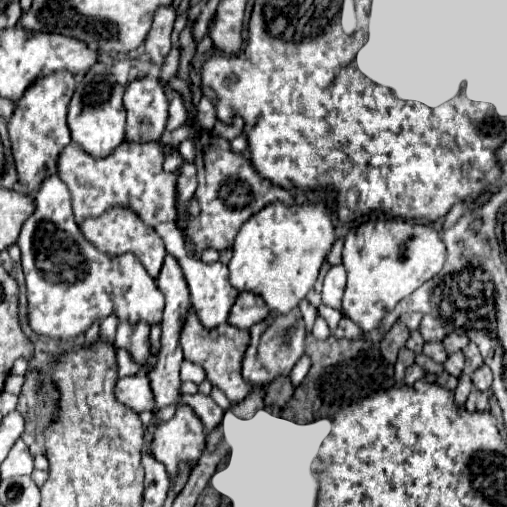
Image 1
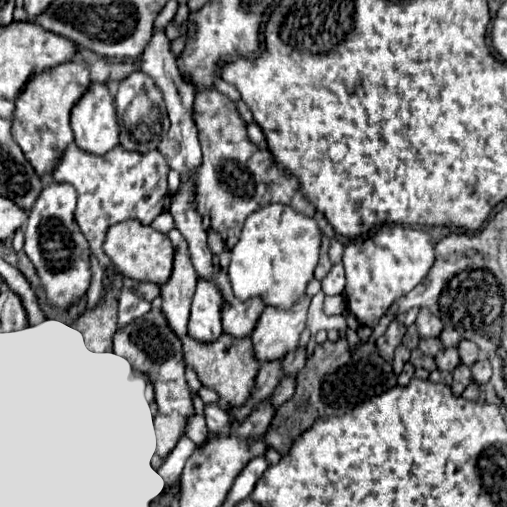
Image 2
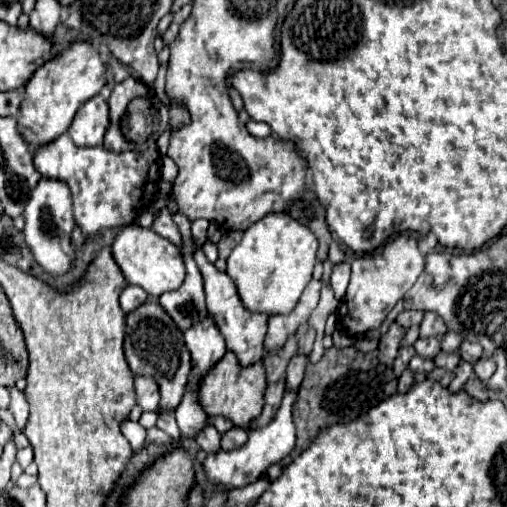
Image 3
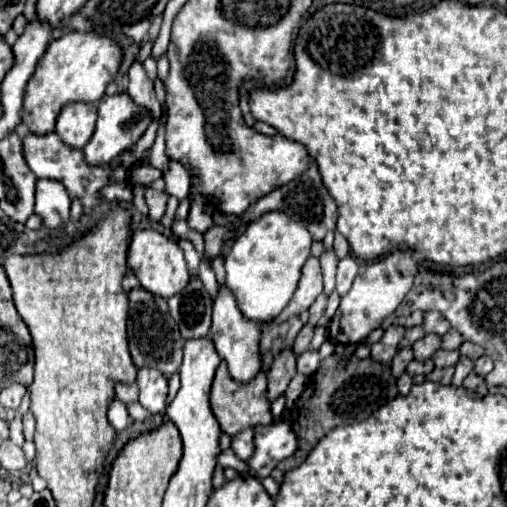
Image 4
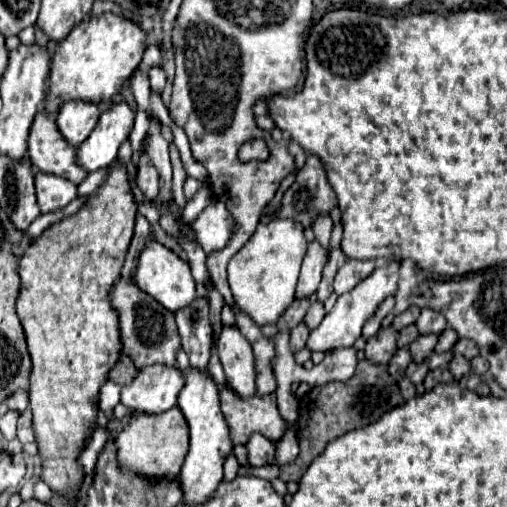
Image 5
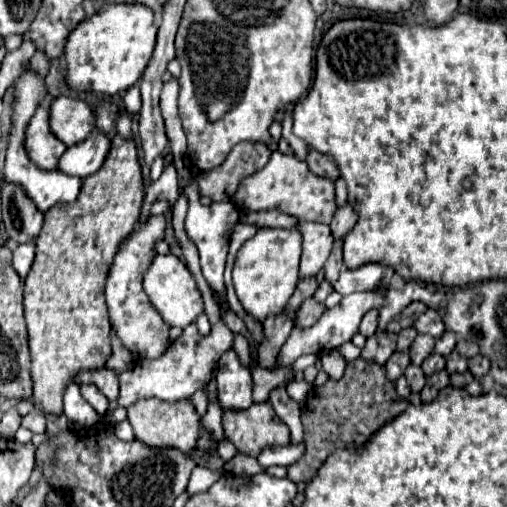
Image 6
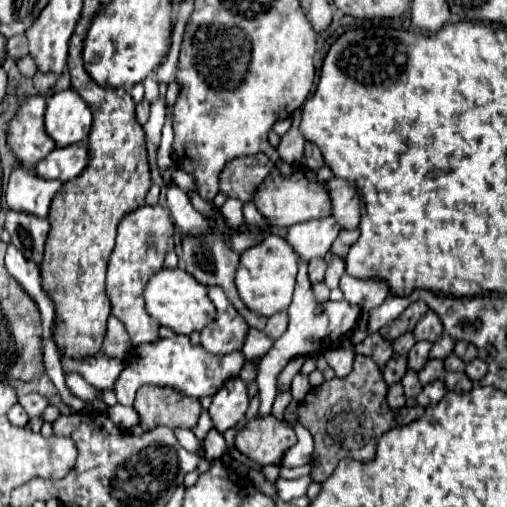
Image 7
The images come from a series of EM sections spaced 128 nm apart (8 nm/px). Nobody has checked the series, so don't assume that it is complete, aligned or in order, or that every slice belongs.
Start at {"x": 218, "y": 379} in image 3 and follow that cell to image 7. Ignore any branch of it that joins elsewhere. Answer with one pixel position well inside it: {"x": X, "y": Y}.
{"x": 263, "y": 441}

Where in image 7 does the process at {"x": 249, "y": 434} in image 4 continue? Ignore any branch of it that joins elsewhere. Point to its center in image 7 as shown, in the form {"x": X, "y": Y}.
{"x": 300, "y": 455}

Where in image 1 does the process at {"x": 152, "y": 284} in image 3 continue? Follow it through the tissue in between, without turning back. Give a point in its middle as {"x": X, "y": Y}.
{"x": 119, "y": 231}

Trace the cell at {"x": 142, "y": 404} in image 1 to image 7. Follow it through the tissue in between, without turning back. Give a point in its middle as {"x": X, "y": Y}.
{"x": 175, "y": 363}

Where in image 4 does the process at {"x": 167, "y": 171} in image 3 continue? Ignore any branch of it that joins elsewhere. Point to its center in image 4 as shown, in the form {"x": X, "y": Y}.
{"x": 178, "y": 184}

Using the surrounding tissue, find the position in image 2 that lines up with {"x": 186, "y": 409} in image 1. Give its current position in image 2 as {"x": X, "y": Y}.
{"x": 183, "y": 402}

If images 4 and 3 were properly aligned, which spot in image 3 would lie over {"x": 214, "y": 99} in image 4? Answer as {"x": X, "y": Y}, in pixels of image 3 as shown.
{"x": 215, "y": 100}

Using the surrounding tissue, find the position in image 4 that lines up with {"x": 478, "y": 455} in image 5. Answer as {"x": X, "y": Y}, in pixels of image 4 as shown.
{"x": 473, "y": 449}

